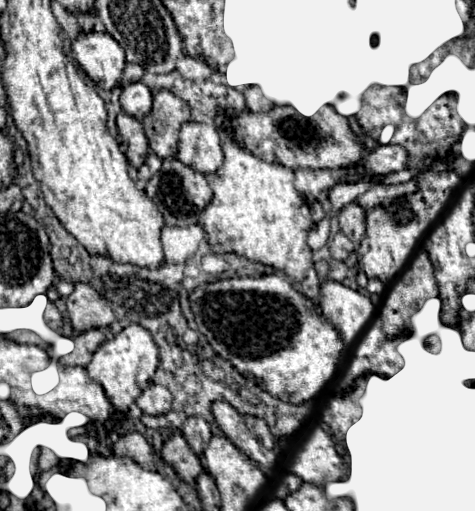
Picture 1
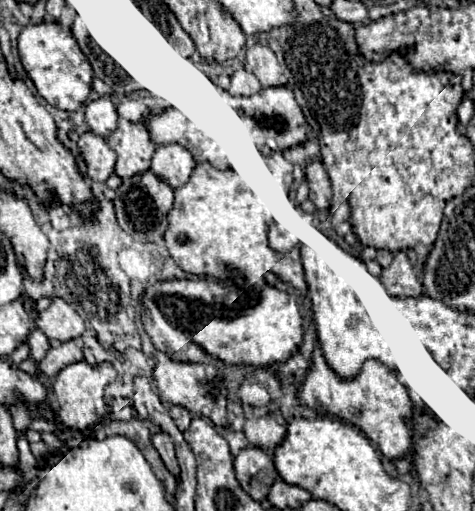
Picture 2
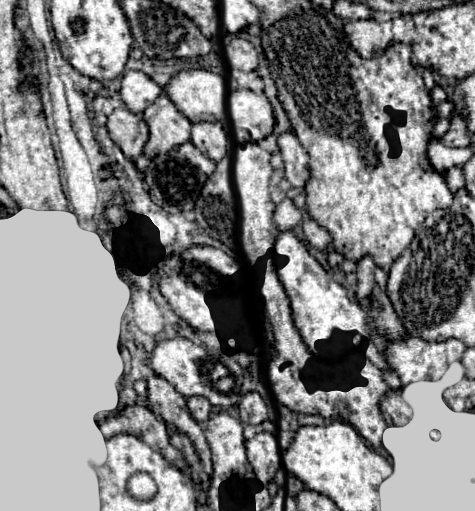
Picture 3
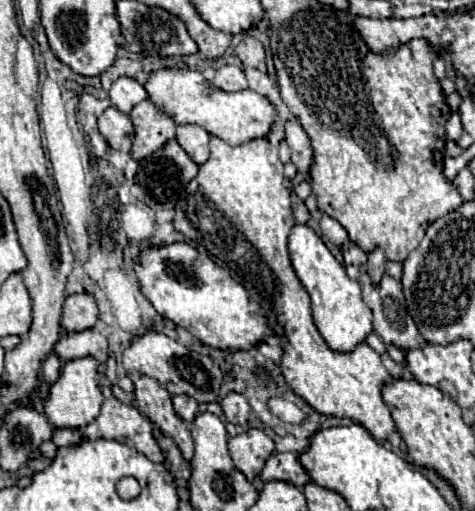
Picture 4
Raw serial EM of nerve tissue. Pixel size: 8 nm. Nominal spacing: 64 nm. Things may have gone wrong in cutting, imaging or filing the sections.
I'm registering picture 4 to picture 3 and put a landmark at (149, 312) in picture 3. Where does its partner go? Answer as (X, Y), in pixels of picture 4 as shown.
(135, 313)

